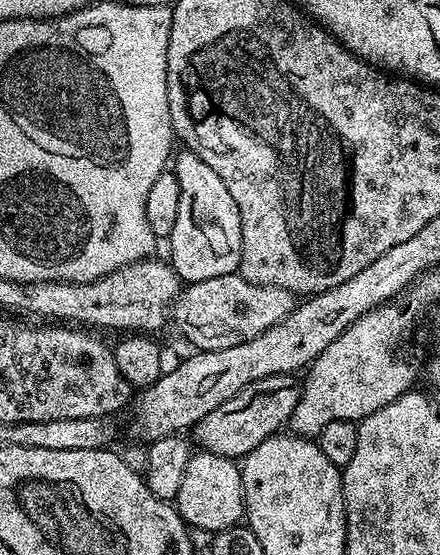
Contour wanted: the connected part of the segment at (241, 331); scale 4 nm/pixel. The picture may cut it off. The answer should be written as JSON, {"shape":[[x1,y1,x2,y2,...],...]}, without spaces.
{"shape":[[234,272,221,278,205,278,196,284,188,283,180,291,173,305,173,324,183,331,183,336,200,352,229,350,229,346,241,346,277,322,281,322,297,306,294,292,277,286,250,284,244,276]]}

